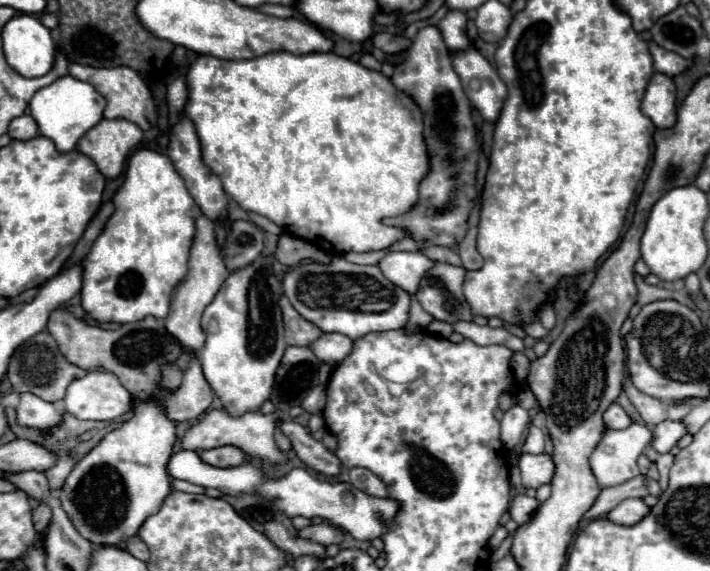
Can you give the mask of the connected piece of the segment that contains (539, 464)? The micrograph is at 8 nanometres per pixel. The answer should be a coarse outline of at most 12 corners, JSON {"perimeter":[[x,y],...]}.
{"perimeter":[[524,453],[518,467],[522,483],[538,489],[556,471],[552,455]]}

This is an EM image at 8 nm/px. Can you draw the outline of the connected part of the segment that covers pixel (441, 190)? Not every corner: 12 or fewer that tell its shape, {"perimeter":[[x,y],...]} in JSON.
{"perimeter":[[436,25],[392,83],[424,113],[432,173],[410,237],[456,247],[476,197],[470,101]]}

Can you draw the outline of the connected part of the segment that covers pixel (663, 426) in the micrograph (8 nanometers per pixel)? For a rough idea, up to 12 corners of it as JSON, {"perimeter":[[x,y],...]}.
{"perimeter":[[662,421],[654,427],[656,453],[676,447],[688,429],[682,421]]}

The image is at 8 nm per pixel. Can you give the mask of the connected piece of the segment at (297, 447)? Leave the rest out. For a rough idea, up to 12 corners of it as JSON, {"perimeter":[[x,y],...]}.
{"perimeter":[[294,421],[282,423],[296,455],[316,473],[338,477],[340,459]]}

